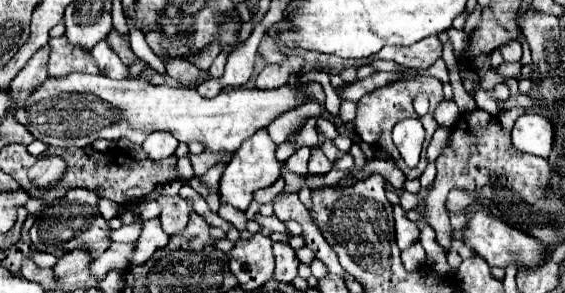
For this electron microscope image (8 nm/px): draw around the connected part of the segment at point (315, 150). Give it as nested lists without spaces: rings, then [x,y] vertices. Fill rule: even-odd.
[[[311,146],[311,158],[309,158],[309,172],[311,174],[327,174],[333,168],[333,164],[325,158],[323,150],[319,146]]]

